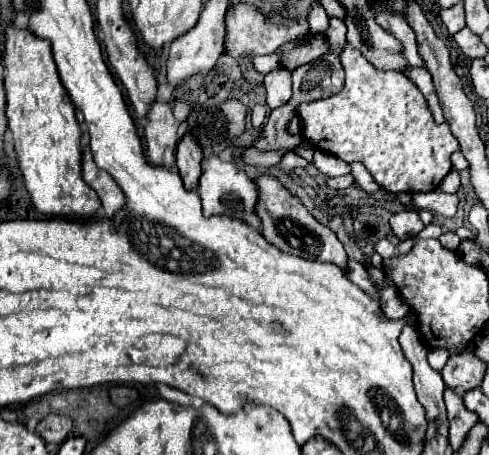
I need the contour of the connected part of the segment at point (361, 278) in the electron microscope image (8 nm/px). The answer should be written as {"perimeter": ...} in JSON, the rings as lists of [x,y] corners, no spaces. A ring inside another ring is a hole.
{"perimeter":[[[347,258],[347,270],[345,270],[345,276],[347,276],[351,282],[355,282],[361,290],[369,292],[369,294],[375,298],[377,288],[373,286],[373,282],[371,282],[371,278],[369,278],[369,274],[367,274],[367,270],[365,270],[365,266],[363,266],[361,262],[357,262],[355,258]]]}

